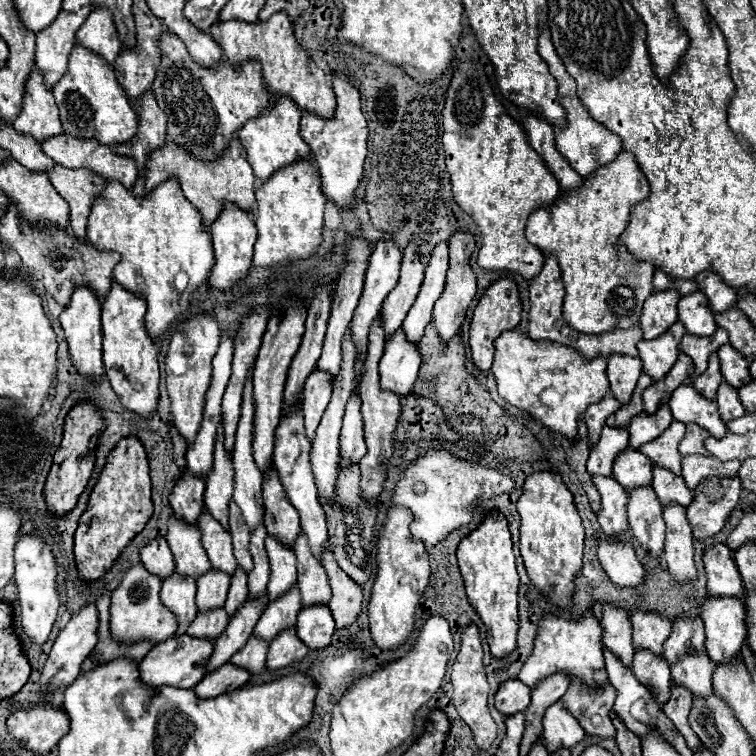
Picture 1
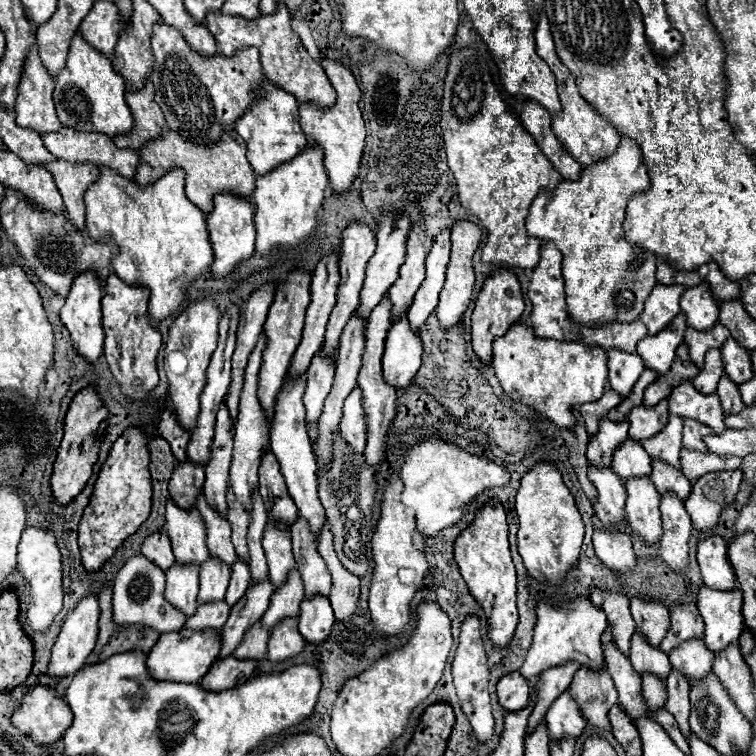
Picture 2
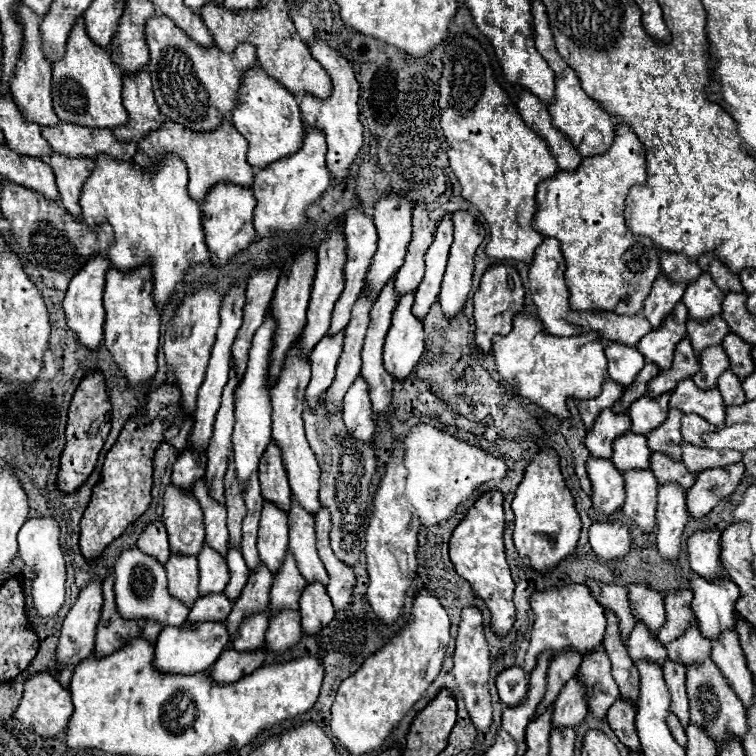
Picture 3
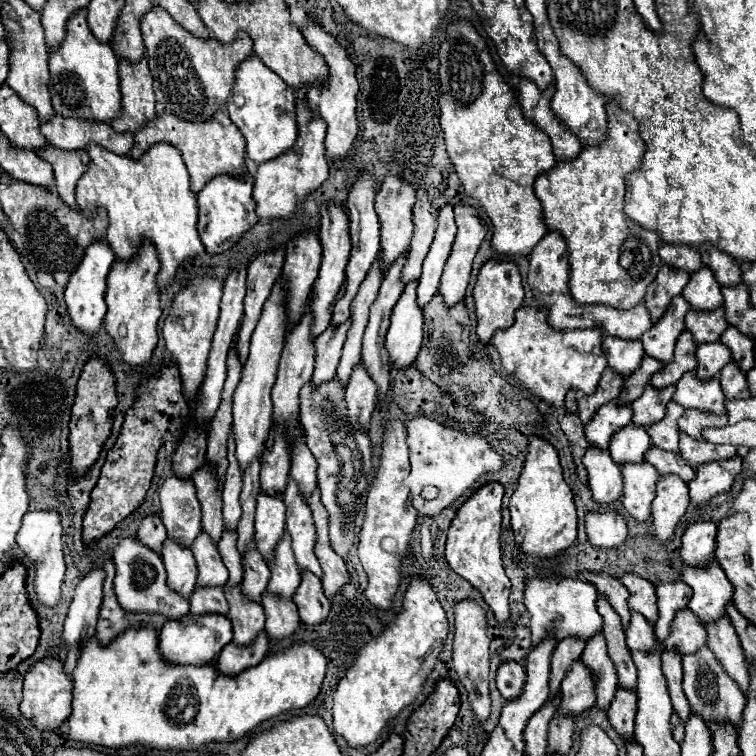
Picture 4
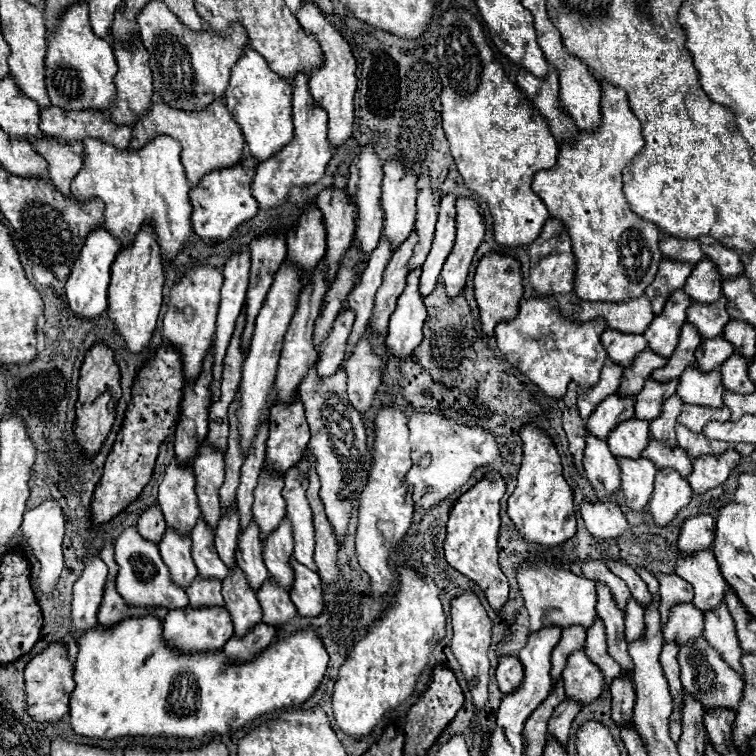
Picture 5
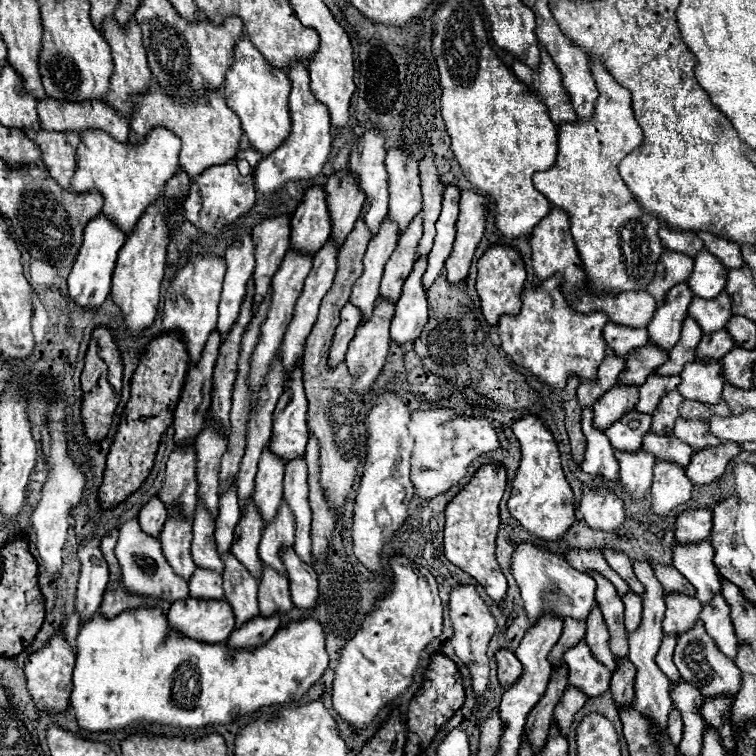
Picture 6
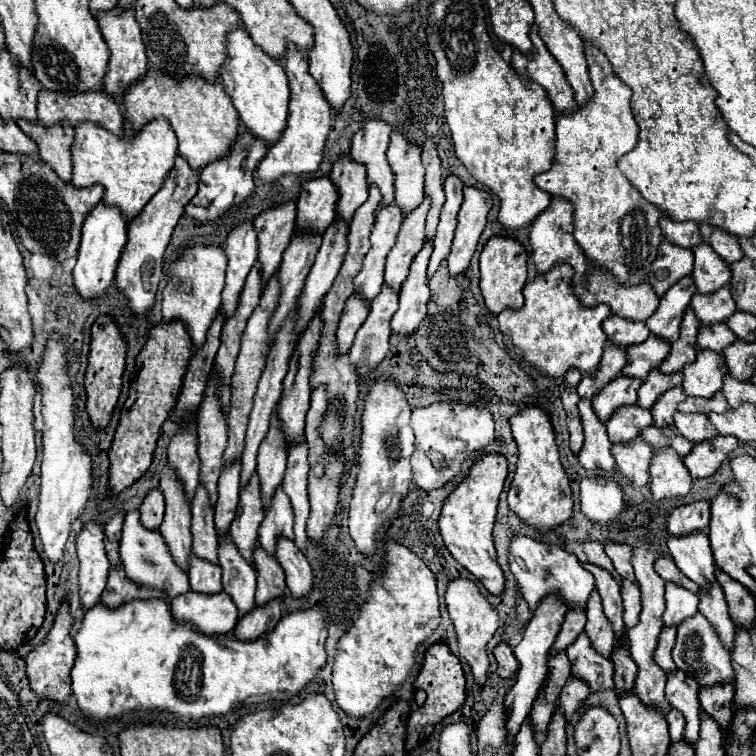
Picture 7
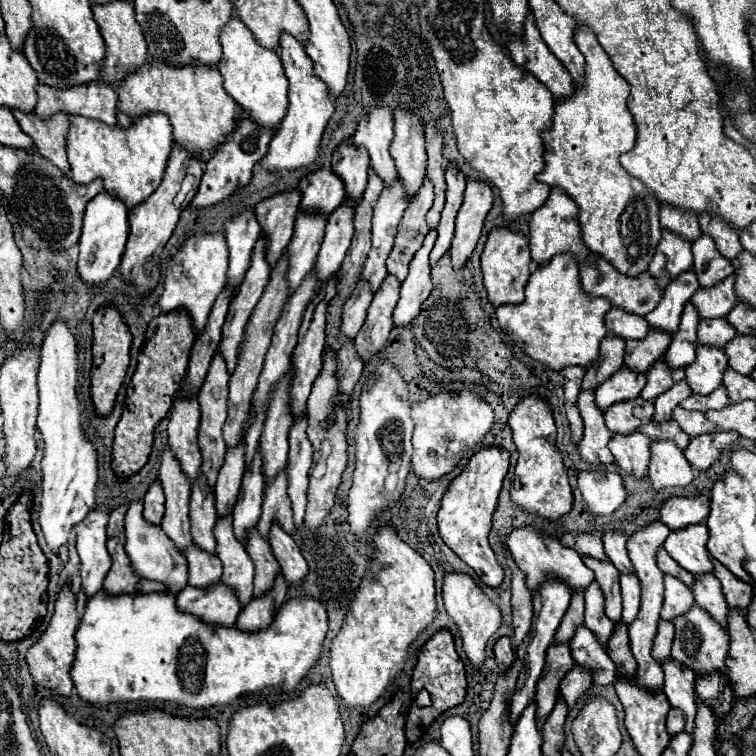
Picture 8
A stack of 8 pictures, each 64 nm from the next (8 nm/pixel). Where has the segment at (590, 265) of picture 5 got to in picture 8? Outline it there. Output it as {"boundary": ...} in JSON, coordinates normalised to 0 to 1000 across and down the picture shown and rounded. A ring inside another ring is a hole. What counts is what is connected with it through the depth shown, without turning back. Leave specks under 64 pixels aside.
{"boundary":[[[762,37],[759,53],[767,69],[775,74],[775,90],[772,90],[775,114],[770,119],[762,116],[757,130],[735,138],[730,167],[725,175],[717,177],[722,190],[722,204],[720,204],[722,222],[709,233],[709,238],[725,243],[728,249],[733,246],[743,249],[765,270],[767,310],[778,331],[788,333],[794,341],[807,347],[820,362],[831,368],[847,365],[849,360],[857,357],[860,341],[865,341],[865,331],[876,315],[876,302],[870,296],[873,270],[868,267],[865,257],[860,257],[847,238],[831,233],[831,228],[823,225],[817,214],[817,209],[833,201],[841,190],[841,164],[828,140],[828,132],[833,127],[833,111],[810,90],[804,71],[796,66],[788,48],[778,37]]]}

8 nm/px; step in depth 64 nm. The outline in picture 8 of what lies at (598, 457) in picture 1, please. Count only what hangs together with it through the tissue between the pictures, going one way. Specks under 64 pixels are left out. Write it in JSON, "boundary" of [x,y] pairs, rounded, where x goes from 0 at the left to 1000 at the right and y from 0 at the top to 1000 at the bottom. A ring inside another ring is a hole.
{"boundary":[[[820,487],[812,497],[807,497],[796,511],[788,513],[788,537],[799,545],[815,532],[828,532],[844,526],[847,516],[854,508],[854,495],[841,495],[831,487]]]}

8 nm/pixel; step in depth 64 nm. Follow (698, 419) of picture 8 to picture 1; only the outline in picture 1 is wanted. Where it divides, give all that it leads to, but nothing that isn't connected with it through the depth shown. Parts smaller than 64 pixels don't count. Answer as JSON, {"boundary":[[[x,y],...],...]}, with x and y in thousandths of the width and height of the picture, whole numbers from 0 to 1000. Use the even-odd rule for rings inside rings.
{"boundary":[[[915,601],[902,608],[902,632],[913,648],[923,643],[937,630],[947,632],[971,632],[976,630],[979,622],[979,608],[966,608],[966,611],[952,611],[947,606]]]}

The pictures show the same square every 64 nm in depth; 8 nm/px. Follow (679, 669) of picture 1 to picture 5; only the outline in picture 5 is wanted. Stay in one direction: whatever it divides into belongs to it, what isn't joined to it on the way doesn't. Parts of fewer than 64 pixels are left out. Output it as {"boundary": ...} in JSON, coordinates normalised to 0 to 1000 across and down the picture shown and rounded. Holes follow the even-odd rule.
{"boundary":[[[894,799],[886,807],[886,817],[878,831],[881,849],[897,849],[905,854],[907,849],[918,849],[918,844],[929,841],[931,836],[931,812],[910,799]]]}

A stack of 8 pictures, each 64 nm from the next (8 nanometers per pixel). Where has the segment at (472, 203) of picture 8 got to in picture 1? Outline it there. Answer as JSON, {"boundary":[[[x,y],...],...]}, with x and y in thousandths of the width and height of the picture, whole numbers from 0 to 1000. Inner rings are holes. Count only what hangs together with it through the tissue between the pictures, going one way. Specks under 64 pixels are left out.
{"boundary":[[[603,307],[595,315],[593,325],[595,325],[595,357],[590,365],[590,381],[574,405],[574,423],[571,423],[579,439],[579,447],[585,447],[585,452],[593,452],[593,447],[601,447],[603,442],[608,442],[611,426],[616,421],[616,410],[630,392],[630,365],[622,354],[622,336],[630,328],[627,312],[622,307]]]}

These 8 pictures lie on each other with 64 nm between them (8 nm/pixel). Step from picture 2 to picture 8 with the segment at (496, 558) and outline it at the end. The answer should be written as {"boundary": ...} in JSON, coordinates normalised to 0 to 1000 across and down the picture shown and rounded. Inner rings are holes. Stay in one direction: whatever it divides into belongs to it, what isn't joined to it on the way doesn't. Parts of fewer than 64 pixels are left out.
{"boundary":[[[638,593],[635,598],[630,598],[616,614],[614,624],[598,635],[595,648],[587,653],[585,669],[579,675],[579,701],[585,714],[648,778],[659,778],[667,767],[664,749],[656,743],[656,733],[646,717],[646,706],[651,698],[651,680],[656,675],[664,635],[672,624],[672,606],[675,601],[667,593]]]}

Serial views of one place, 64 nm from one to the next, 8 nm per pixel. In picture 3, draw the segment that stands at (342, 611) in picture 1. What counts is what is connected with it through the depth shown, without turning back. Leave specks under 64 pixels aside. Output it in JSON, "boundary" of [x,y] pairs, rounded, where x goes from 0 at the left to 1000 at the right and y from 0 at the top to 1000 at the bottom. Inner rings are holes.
{"boundary":[[[426,672],[418,680],[418,709],[421,709],[421,733],[437,759],[437,772],[434,772],[434,788],[439,791],[439,799],[444,807],[458,807],[466,796],[466,780],[468,780],[468,754],[460,751],[452,741],[447,741],[437,725],[437,677]]]}

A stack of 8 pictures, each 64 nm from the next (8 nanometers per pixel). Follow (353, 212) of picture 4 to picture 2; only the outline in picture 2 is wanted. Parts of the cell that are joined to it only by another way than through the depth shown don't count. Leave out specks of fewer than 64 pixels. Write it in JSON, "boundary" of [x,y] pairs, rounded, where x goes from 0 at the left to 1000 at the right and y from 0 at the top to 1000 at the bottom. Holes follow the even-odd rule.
{"boundary":[[[468,294],[455,304],[455,310],[452,310],[452,333],[450,333],[450,378],[447,378],[447,389],[444,389],[447,399],[444,399],[444,405],[437,415],[437,426],[431,431],[431,450],[429,450],[429,463],[426,463],[429,471],[437,471],[437,468],[447,466],[450,442],[452,442],[458,426],[463,423],[466,413],[476,402],[476,384],[479,384],[479,373],[481,373],[481,357],[484,357],[484,349],[492,341],[495,331],[497,331],[497,315],[484,296]]]}

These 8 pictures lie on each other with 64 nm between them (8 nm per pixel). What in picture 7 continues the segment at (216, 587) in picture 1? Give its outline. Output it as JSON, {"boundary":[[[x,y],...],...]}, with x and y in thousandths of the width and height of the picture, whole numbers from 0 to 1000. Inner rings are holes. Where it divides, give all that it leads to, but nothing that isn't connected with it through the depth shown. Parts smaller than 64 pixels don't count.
{"boundary":[[[262,643],[259,656],[254,661],[254,730],[278,743],[288,746],[288,712],[283,701],[283,672],[275,664],[275,653],[267,643]]]}

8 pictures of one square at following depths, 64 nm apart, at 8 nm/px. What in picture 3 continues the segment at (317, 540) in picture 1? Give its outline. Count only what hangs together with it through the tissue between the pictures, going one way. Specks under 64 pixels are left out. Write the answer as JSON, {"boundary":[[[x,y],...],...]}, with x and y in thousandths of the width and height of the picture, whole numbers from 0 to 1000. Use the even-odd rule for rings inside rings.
{"boundary":[[[397,452],[386,458],[386,463],[378,471],[373,495],[368,500],[368,508],[362,516],[357,516],[357,529],[360,529],[360,579],[370,590],[370,601],[376,608],[376,619],[381,627],[381,640],[386,648],[386,656],[394,661],[394,667],[413,683],[421,680],[423,675],[423,661],[421,661],[421,630],[423,619],[418,611],[415,598],[407,590],[405,574],[402,574],[402,558],[399,558],[399,545],[402,545],[402,516],[410,503],[410,476],[402,476],[397,471]]]}

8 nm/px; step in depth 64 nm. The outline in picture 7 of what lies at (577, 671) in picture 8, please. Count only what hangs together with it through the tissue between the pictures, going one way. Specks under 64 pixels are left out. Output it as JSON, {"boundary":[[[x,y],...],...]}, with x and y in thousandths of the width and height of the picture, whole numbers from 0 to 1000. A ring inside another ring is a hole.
{"boundary":[[[751,897],[749,907],[743,910],[741,926],[738,926],[738,939],[746,944],[749,952],[757,950],[757,944],[767,937],[767,931],[778,923],[780,913],[775,907],[775,902],[762,899],[762,897]]]}

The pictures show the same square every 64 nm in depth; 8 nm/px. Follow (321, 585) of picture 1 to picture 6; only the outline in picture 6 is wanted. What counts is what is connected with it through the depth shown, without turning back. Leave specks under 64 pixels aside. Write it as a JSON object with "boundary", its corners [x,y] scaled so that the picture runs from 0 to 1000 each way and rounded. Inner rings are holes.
{"boundary":[[[402,606],[381,611],[378,627],[376,627],[376,661],[392,685],[389,730],[399,738],[399,743],[413,749],[413,709],[410,709],[413,677],[407,667],[407,638],[405,635],[407,635],[407,624],[405,624]]]}

